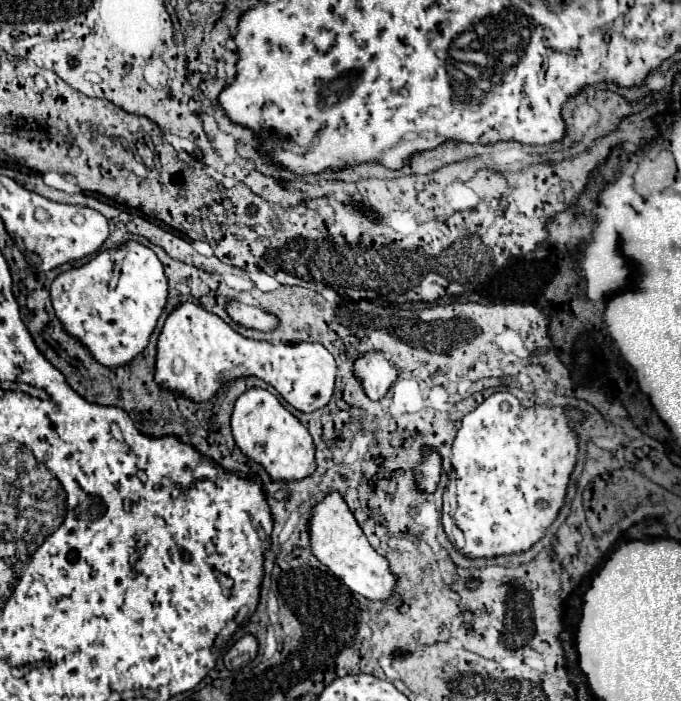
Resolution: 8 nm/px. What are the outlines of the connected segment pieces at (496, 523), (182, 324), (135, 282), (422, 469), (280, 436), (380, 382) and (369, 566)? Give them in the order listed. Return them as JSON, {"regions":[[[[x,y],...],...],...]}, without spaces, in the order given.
{"regions":[[[[494,392],[474,412],[464,416],[452,446],[454,470],[444,490],[442,508],[444,532],[464,558],[476,560],[522,554],[544,536],[544,532],[558,518],[558,512],[564,506],[568,494],[580,442],[574,424],[582,420],[586,420],[586,414],[570,406],[524,408],[510,392]]],[[[190,302],[180,304],[170,318],[166,318],[160,334],[154,376],[162,388],[178,392],[194,402],[206,402],[204,396],[216,394],[222,382],[240,376],[262,378],[274,386],[290,406],[305,413],[326,406],[334,388],[332,354],[322,344],[270,344],[250,340],[232,330],[216,314]]],[[[126,242],[120,250],[118,248],[104,250],[84,266],[62,272],[52,282],[52,304],[64,330],[76,336],[102,366],[110,368],[130,362],[146,348],[152,328],[158,322],[160,312],[164,310],[166,294],[168,294],[168,280],[164,274],[164,266],[158,260],[158,256],[140,242],[138,246],[128,246]]],[[[426,448],[426,460],[418,466],[418,486],[426,492],[434,492],[440,476],[440,456]]],[[[250,388],[234,402],[232,434],[242,452],[262,464],[274,480],[302,480],[314,472],[314,444],[310,432],[268,390]]],[[[368,354],[354,363],[354,373],[362,380],[364,392],[370,400],[380,400],[398,378],[398,370],[386,360],[384,354]]],[[[328,494],[320,504],[314,508],[314,518],[310,522],[310,542],[314,556],[328,566],[344,584],[368,598],[368,600],[388,600],[394,596],[394,588],[398,584],[398,576],[390,570],[390,562],[386,556],[378,554],[366,540],[364,532],[358,528],[352,512],[344,504],[340,494]]]]}

